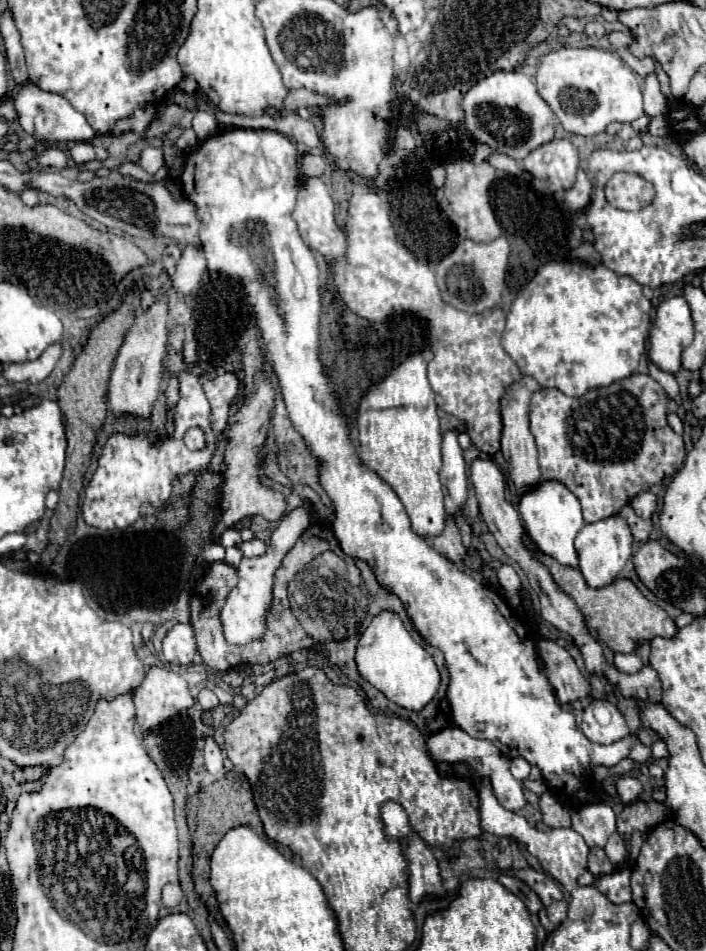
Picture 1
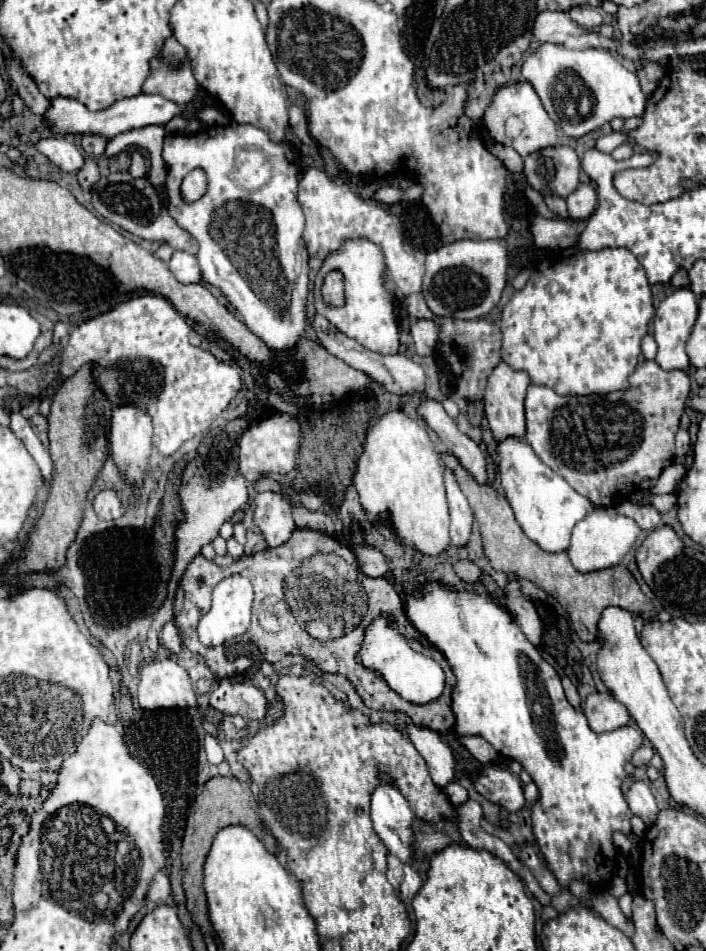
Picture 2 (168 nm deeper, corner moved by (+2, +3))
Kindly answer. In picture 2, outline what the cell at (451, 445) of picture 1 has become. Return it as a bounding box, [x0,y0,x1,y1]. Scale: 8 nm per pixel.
[444,469,472,547]

